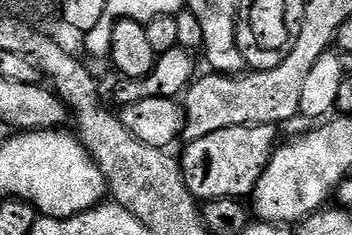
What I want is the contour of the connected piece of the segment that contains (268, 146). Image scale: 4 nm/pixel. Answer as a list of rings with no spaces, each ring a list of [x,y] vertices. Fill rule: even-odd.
[[[271,124],[231,126],[227,130],[215,130],[215,134],[207,134],[207,138],[188,141],[184,145],[185,153],[179,156],[187,190],[191,190],[198,202],[252,197],[263,170],[278,147],[277,132]]]

